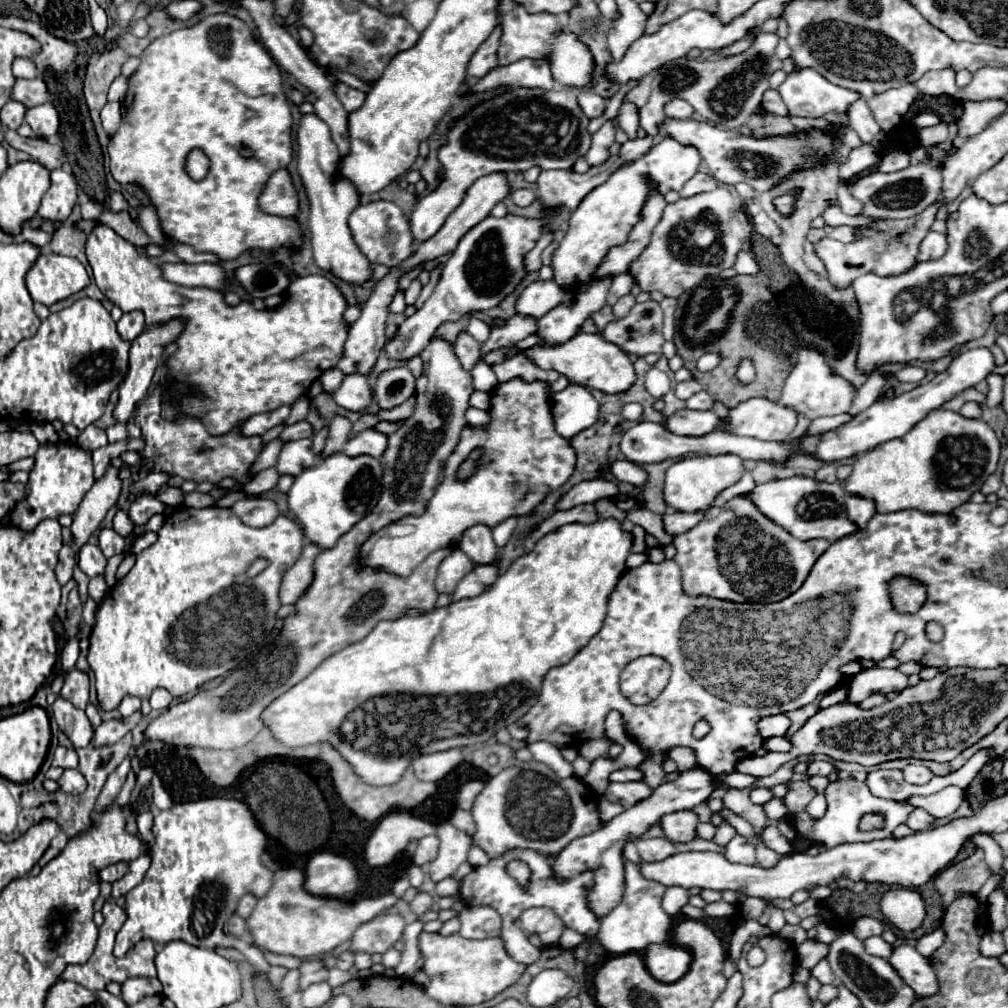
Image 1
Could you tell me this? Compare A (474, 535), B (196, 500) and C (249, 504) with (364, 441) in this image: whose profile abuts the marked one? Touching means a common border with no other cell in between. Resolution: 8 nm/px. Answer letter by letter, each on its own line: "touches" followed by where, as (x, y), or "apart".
A: apart
B: apart
C: apart

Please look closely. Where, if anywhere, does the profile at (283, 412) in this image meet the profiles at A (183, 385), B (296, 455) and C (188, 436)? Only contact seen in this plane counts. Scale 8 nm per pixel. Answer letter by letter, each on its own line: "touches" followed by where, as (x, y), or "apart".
A: touches (266, 412)
B: apart
C: touches (246, 436)

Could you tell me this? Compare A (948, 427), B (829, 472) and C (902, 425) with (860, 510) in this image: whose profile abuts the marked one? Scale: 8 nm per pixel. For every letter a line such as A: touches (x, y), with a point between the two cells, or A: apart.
A: touches (866, 497)
B: apart
C: apart

